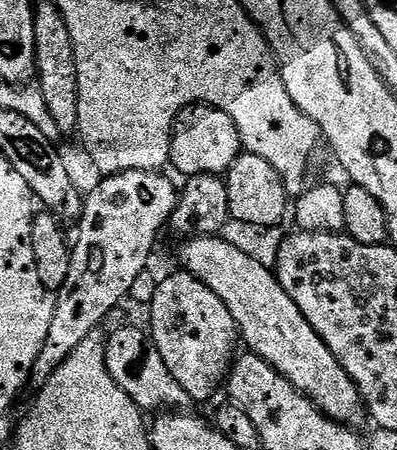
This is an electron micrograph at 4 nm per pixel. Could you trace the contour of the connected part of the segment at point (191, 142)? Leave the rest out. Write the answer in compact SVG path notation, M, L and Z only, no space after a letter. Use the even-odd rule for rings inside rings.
M198 105L179 113L177 121L174 122L174 134L170 136L169 166L175 167L182 177L225 176L243 151L240 133L236 129L232 117L228 117L228 113L215 107Z

